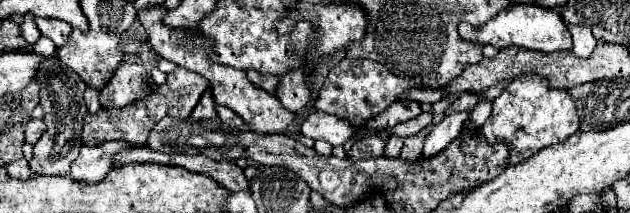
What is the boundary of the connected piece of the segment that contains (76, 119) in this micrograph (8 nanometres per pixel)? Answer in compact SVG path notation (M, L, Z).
M45 58L41 70L37 72L37 82L41 84L41 108L45 110L43 122L47 124L47 132L33 146L33 158L29 160L29 168L33 174L69 174L71 162L77 158L81 142L81 124L87 112L83 102L85 82L59 58Z

